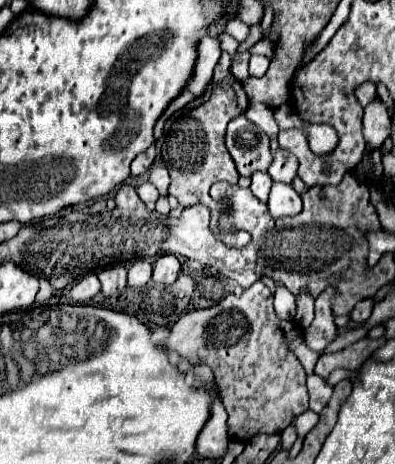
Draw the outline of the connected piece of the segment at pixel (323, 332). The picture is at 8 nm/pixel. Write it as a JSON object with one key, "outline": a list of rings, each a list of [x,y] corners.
{"outline":[[[329,285],[325,293],[319,293],[315,299],[315,319],[305,329],[305,343],[309,349],[321,353],[335,337],[337,337],[337,325],[335,325],[335,315],[333,315],[333,297],[337,295],[337,289]]]}

